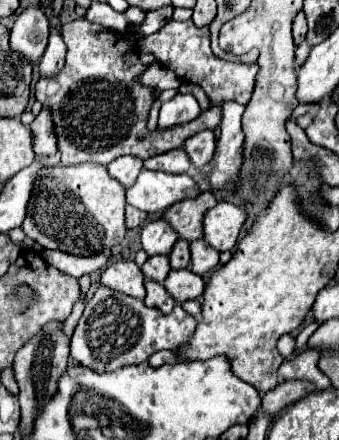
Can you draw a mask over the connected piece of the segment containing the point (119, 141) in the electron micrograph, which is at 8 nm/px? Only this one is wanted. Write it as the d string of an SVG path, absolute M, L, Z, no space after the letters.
M85 19L65 23L61 33L67 45L65 67L55 75L41 77L35 87L37 101L51 111L61 165L87 161L109 165L123 155L149 159L183 147L185 139L207 129L205 115L171 129L147 129L149 111L159 93L137 81L147 65L139 61L139 49L129 37L111 35L103 25L93 25Z

